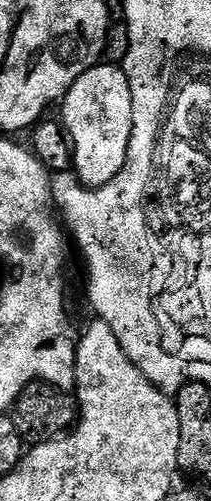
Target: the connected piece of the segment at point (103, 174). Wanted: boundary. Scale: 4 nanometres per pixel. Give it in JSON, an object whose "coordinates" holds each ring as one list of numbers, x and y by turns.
{"coordinates":[[117,64,92,66,71,84,59,109,60,121,65,123,73,142,72,169,77,177,84,185,94,188,110,182,125,167,133,131,131,84,127,84,124,69]]}

